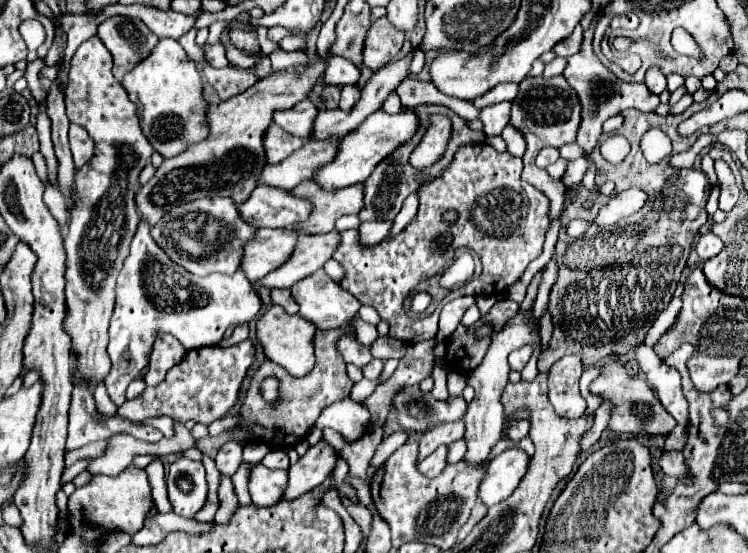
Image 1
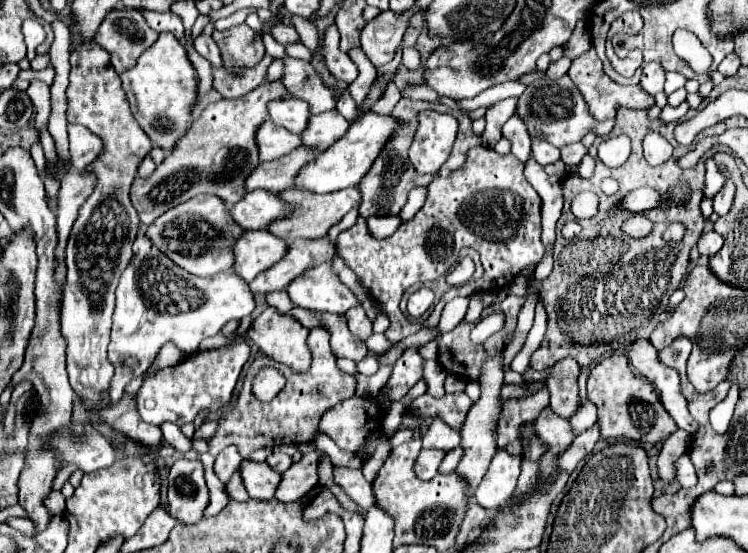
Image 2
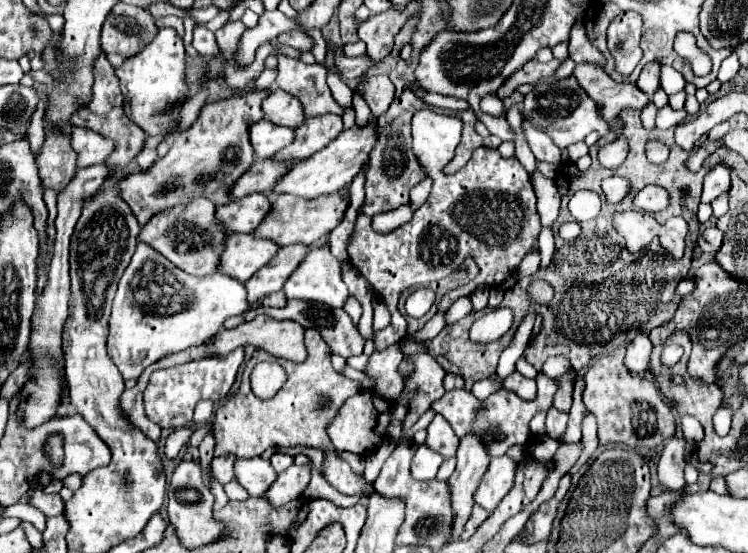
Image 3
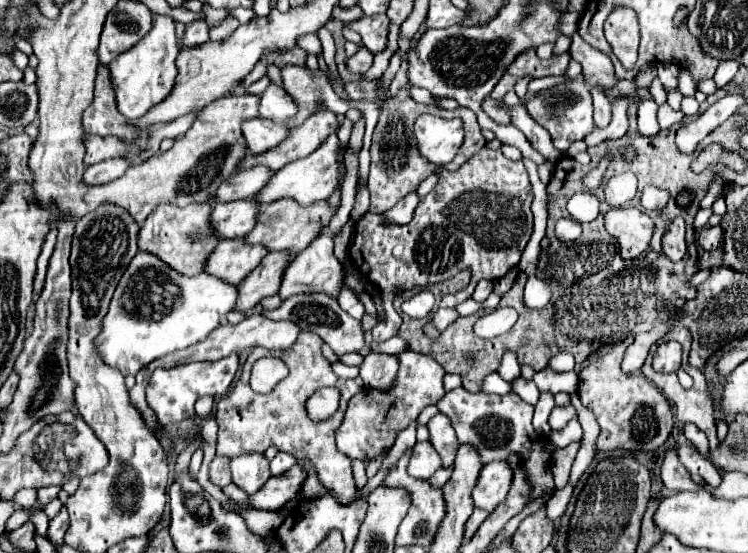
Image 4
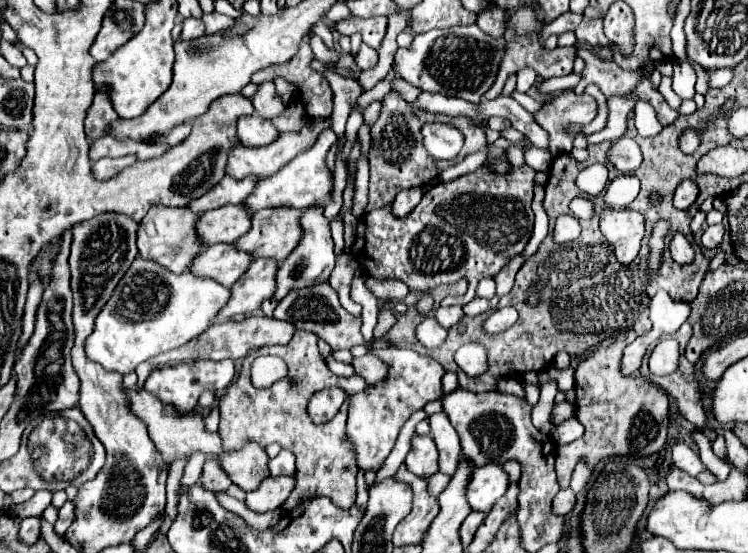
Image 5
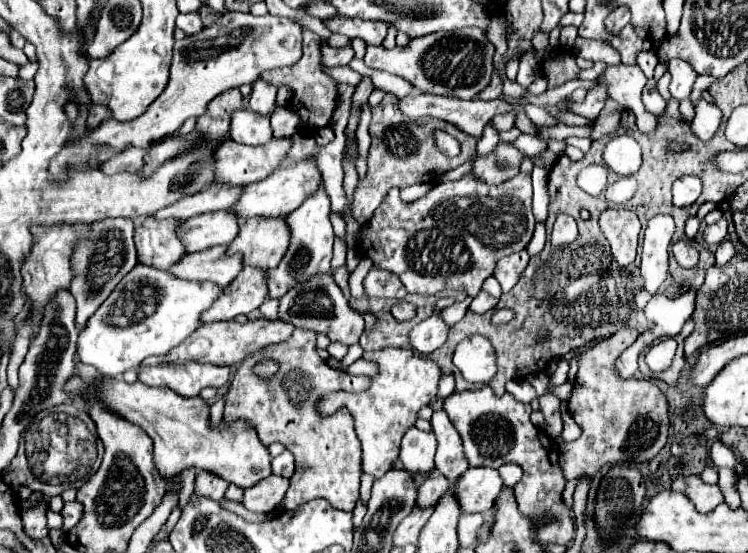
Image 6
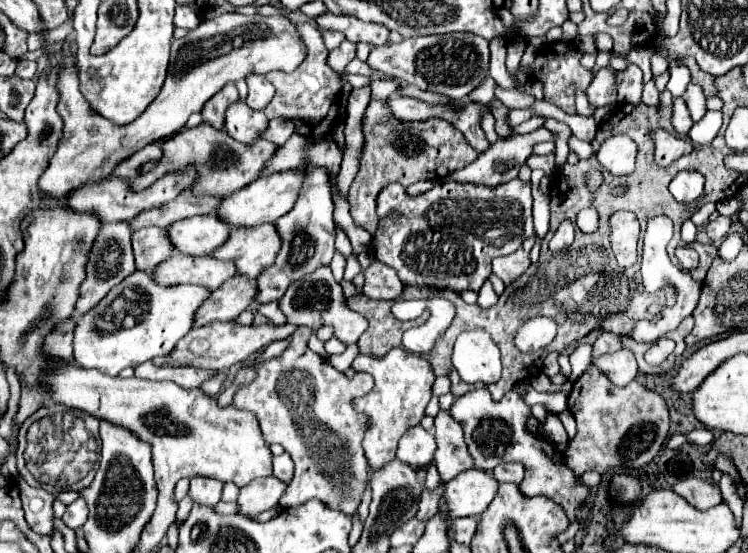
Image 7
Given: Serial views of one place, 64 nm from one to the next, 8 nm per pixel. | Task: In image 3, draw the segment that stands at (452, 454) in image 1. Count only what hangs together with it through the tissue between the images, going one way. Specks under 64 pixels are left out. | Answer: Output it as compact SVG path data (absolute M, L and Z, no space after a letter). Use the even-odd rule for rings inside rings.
M452 456L452 458L446 458L446 460L442 462L442 466L440 466L436 478L440 478L440 480L448 480L448 478L452 476L454 468L456 468L456 458L454 458L454 456Z

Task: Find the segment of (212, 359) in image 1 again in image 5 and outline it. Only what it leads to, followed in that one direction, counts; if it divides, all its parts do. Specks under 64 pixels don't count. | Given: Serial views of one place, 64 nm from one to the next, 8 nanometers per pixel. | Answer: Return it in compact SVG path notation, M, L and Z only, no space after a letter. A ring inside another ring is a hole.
M196 360L196 362L184 362L176 366L162 366L152 370L148 376L144 390L158 396L160 402L166 406L174 406L180 414L188 414L196 408L196 402L202 392L222 392L230 386L234 378L234 360L220 360L220 362L208 362L208 360Z

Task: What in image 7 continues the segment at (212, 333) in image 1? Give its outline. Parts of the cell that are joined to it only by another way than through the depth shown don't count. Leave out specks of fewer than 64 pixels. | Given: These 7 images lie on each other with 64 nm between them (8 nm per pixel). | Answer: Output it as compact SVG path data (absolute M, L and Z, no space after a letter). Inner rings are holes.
M136 270L114 286L94 310L78 318L74 360L84 368L96 368L102 374L118 376L124 368L136 368L154 356L166 356L176 342L190 332L196 310L210 294L208 288L196 284L162 286L154 280L154 274Z

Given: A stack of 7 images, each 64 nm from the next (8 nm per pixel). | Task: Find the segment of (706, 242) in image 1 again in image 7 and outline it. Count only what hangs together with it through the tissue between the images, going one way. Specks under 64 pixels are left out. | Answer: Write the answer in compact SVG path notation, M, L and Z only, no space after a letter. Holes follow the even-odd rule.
M718 216L714 222L708 222L708 226L706 226L708 238L710 238L712 242L722 240L722 238L728 234L730 224L732 224L732 222L730 222L730 218L728 218L728 216Z

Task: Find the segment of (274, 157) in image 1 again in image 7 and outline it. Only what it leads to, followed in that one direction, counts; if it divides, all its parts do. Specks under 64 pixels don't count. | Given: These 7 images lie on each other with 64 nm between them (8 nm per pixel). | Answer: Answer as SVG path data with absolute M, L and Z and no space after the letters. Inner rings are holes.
M236 102L226 110L226 132L242 144L254 144L260 140L260 134L266 130L266 126L266 114L250 110L244 102Z

